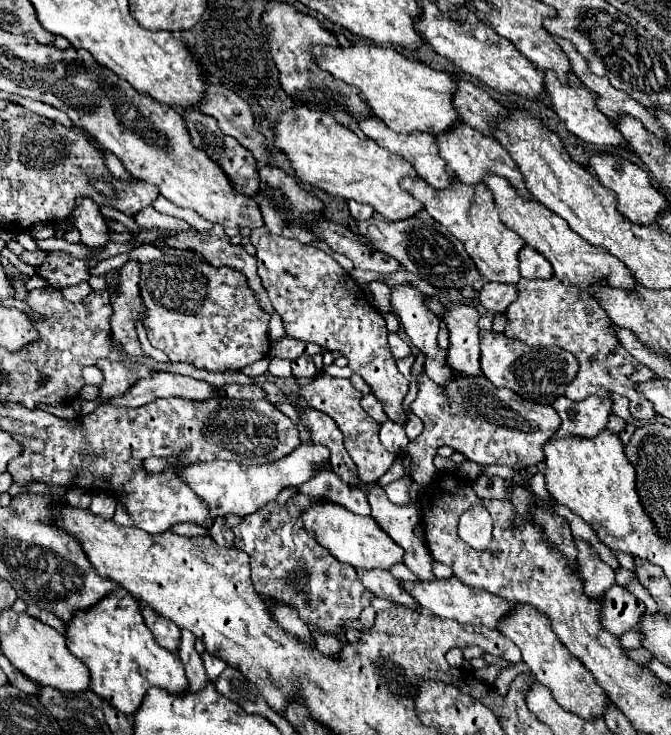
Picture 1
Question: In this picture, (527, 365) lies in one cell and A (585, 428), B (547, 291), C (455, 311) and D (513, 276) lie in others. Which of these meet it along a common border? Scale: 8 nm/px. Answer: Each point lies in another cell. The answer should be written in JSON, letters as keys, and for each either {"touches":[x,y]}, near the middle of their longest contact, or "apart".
{"A":{"touches":[556,398]},"B":{"touches":[547,347]},"C":{"touches":[480,352]},"D":"apart"}

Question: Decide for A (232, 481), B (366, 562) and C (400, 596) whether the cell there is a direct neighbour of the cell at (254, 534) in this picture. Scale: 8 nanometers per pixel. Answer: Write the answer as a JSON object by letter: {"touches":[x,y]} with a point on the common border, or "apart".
{"A":{"touches":[260,508]},"B":{"touches":[319,542]},"C":{"touches":[363,584]}}

